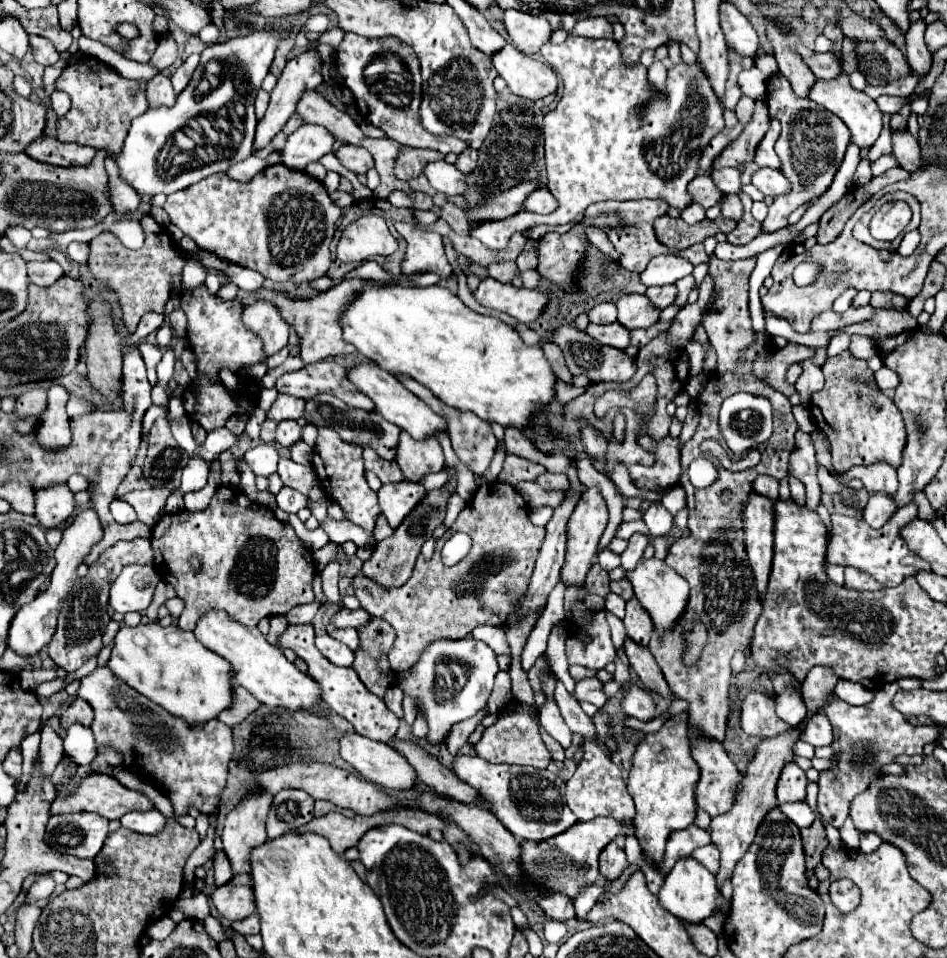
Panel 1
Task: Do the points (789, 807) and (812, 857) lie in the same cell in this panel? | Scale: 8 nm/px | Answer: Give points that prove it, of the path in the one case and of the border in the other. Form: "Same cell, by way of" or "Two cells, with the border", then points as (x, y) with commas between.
Two cells, with the border (800, 829), (811, 826), (814, 823), (814, 820), (817, 820), (819, 817)

